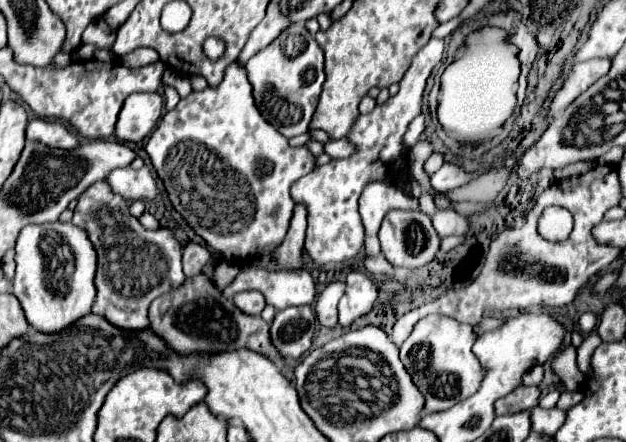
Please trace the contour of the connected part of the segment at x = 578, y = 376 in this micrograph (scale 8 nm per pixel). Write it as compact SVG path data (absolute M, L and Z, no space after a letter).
M564 345L562 351L558 351L558 355L552 359L550 365L552 365L552 371L566 385L568 391L576 391L580 387L580 383L584 383L584 375L576 363L576 347L574 345Z

